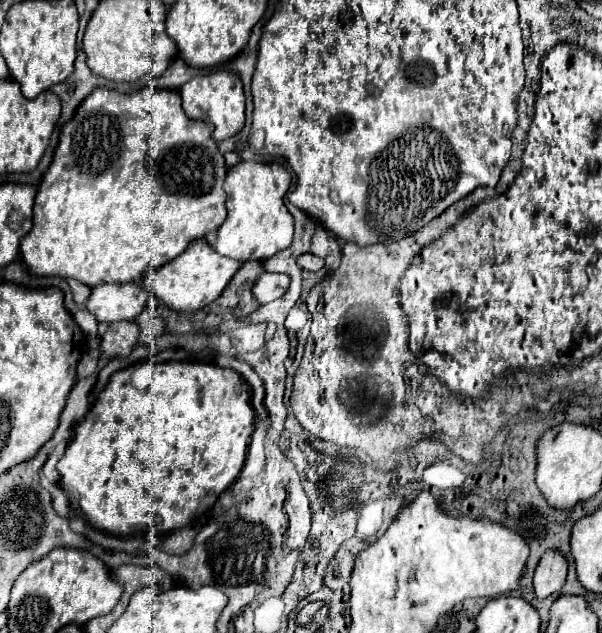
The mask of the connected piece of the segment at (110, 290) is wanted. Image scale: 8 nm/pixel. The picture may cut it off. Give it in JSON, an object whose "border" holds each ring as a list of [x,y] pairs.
{"border":[[[98,284],[92,288],[86,308],[98,322],[112,324],[140,316],[146,300],[148,292],[138,284]]]}

